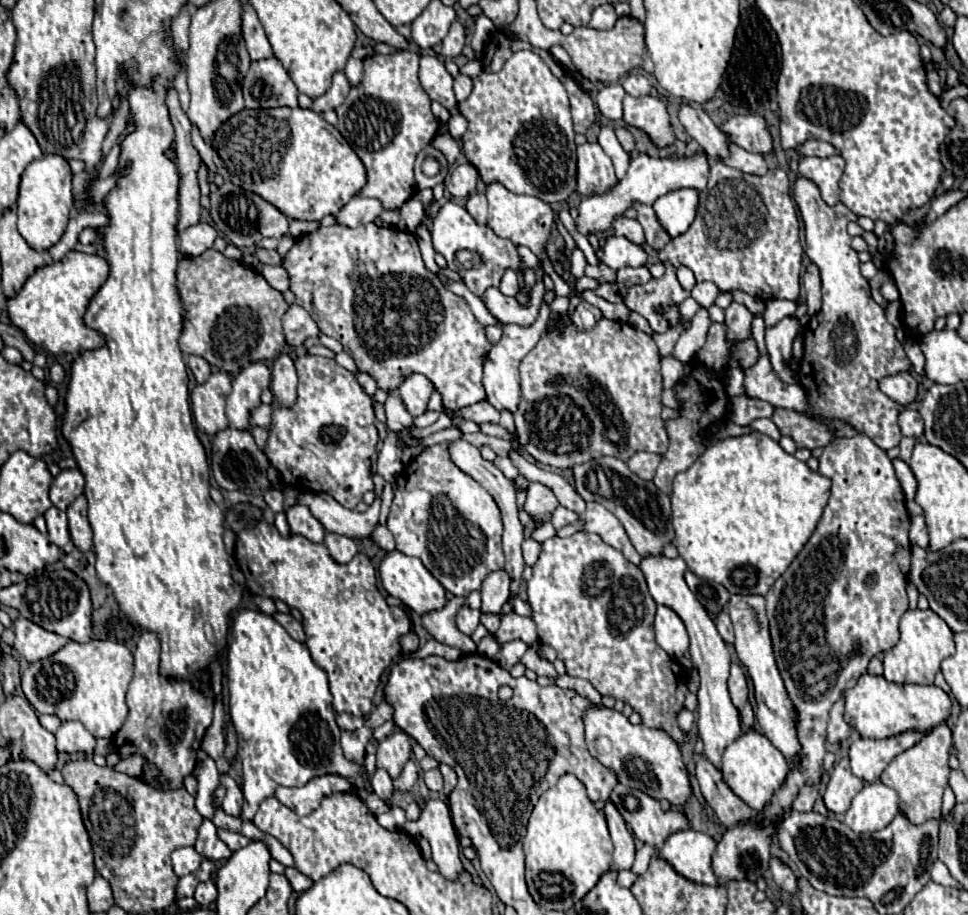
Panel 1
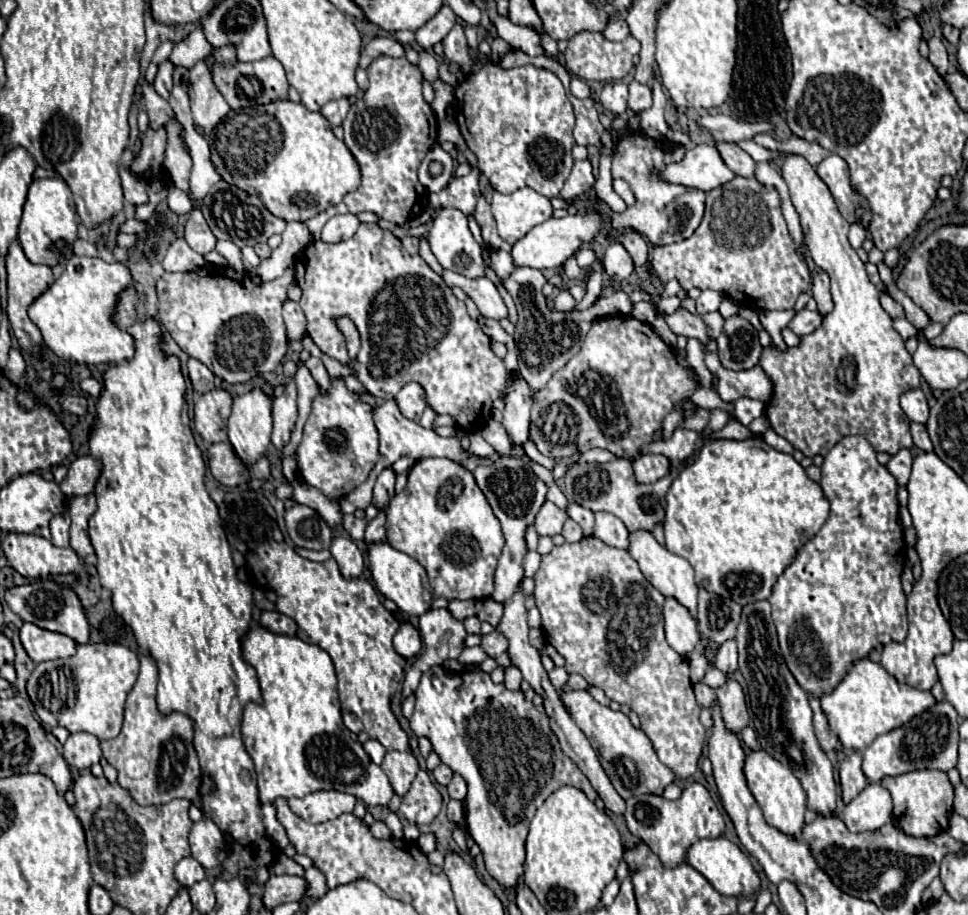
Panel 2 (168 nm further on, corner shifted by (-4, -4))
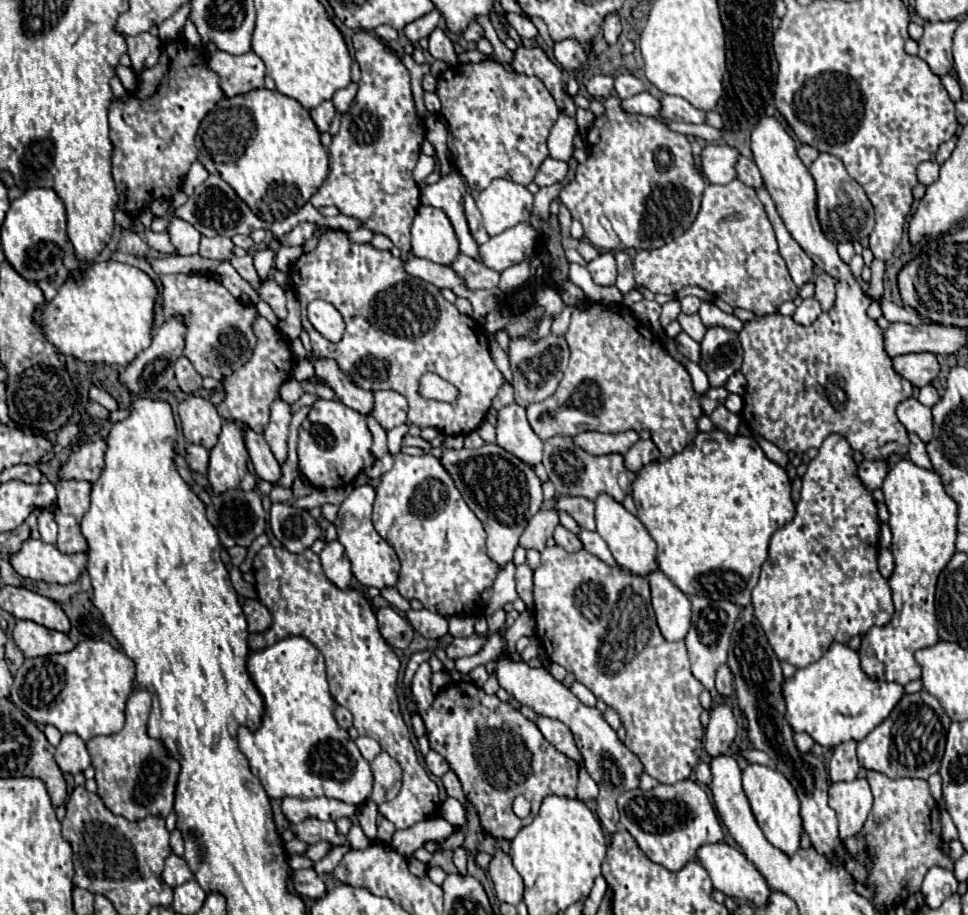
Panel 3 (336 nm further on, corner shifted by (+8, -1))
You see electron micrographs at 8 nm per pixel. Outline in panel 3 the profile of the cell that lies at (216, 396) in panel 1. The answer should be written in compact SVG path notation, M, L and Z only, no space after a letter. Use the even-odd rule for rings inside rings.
M191 394L179 404L181 426L187 442L203 444L205 448L213 448L217 436L221 432L223 418L219 416L215 404L203 396Z

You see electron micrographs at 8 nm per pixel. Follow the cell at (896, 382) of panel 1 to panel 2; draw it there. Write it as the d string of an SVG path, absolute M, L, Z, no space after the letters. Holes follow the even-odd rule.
M913 389L903 393L901 397L901 407L905 411L905 415L913 421L913 423L927 423L929 419L929 407L927 407L927 399L923 395L921 389Z

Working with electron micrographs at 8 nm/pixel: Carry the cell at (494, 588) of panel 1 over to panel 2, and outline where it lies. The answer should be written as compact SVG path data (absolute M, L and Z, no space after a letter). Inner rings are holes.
M499 457L491 465L479 465L473 471L479 489L483 491L487 503L491 505L495 517L501 523L505 535L505 547L499 557L497 573L495 573L495 593L493 599L505 603L511 595L515 595L521 588L523 581L523 557L527 553L525 545L525 531L533 525L541 505L547 501L547 485L521 461L511 457Z

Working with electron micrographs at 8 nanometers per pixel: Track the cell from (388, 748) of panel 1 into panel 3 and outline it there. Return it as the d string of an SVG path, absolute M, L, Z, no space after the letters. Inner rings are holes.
M379 752L377 758L371 762L371 770L375 776L371 800L381 804L393 800L401 788L401 766L391 758L387 752Z

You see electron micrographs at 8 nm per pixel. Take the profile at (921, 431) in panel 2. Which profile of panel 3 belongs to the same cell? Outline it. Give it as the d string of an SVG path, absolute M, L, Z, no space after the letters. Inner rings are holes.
M909 434L909 458L921 466L921 468L931 468L931 462L929 462L929 456L927 456L927 450L925 450L925 442L917 436L917 434Z

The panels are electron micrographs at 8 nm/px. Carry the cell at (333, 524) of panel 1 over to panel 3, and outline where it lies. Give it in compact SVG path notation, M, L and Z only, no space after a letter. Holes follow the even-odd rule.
M247 428L245 432L245 442L247 442L247 450L249 450L249 458L255 466L255 472L261 480L267 480L271 484L277 484L281 478L281 466L275 460L275 456L271 454L265 438L261 434L255 434L253 430Z

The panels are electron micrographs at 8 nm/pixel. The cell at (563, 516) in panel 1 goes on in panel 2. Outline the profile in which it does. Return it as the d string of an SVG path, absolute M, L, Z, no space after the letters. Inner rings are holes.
M567 519L565 521L565 525L563 525L563 533L561 533L569 543L577 543L577 541L581 541L583 539L583 531L579 529L579 525L575 523L575 521L571 521L571 519Z

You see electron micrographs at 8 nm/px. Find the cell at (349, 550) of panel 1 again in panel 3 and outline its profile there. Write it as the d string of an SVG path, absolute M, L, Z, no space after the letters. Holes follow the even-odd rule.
M333 540L327 542L323 552L321 552L321 564L323 564L323 572L325 576L337 586L337 588L347 588L351 584L351 562L345 554L345 548Z

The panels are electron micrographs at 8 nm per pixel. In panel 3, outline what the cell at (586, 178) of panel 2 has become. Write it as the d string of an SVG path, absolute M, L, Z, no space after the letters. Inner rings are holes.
M547 158L541 164L541 168L539 168L537 176L535 176L535 184L539 184L539 186L551 186L555 182L563 182L565 176L567 176L567 170L569 170L567 162Z

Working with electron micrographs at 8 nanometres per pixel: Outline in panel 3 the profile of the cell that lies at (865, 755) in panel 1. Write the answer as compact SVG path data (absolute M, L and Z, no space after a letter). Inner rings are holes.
M929 692L905 694L895 710L861 742L857 742L857 758L859 764L867 770L881 772L889 778L923 778L927 780L941 766L941 758L945 752L945 734L949 730L949 716Z

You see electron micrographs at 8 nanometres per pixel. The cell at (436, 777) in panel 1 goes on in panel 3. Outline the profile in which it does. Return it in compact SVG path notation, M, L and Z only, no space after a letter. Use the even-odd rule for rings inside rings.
M429 752L427 756L425 756L425 764L427 764L427 768L429 768L429 772L431 774L435 774L435 776L443 776L447 770L449 770L449 766L447 766L447 762L445 762L445 758L441 756L441 754L437 754L437 752Z

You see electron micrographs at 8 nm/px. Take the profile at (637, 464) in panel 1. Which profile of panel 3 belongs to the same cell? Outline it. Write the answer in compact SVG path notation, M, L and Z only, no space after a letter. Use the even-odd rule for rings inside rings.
M639 440L625 454L625 466L627 466L627 470L637 474L639 470L643 470L643 466L647 466L651 462L657 462L659 458L661 458L661 454L651 440Z

